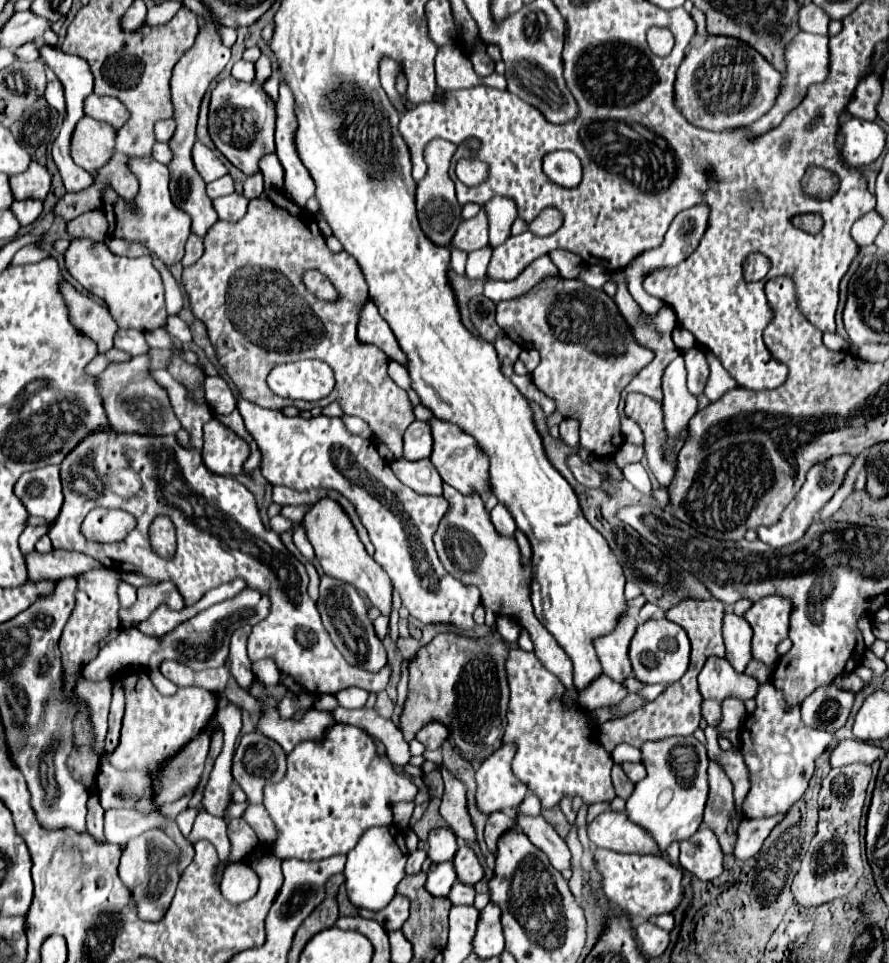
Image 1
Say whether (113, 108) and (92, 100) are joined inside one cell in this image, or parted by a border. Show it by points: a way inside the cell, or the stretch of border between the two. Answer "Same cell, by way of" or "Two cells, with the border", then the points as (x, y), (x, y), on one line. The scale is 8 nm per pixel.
Same cell, by way of (102, 109)

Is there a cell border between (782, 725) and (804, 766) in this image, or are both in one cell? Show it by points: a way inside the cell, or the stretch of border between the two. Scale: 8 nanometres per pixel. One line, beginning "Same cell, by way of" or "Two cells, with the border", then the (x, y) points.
Same cell, by way of (792, 725), (792, 738)

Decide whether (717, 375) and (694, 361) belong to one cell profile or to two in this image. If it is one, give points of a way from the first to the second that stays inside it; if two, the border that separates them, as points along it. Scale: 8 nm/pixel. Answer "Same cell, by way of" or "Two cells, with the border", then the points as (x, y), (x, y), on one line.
Two cells, with the border (696, 346), (696, 348), (699, 351), (704, 353), (704, 356), (706, 357), (709, 366), (709, 376), (707, 379), (706, 387), (704, 388), (704, 393)

